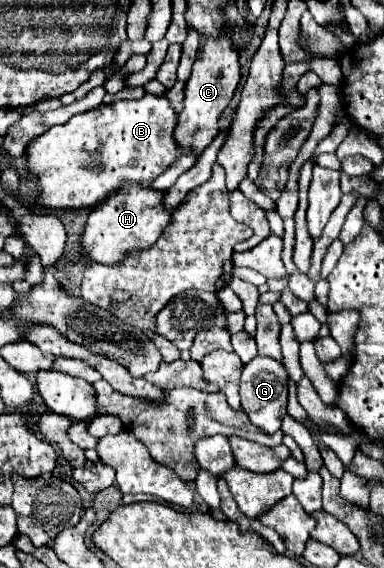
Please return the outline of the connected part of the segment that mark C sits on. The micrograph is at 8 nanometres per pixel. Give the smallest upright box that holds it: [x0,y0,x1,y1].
[173,37,241,157]

